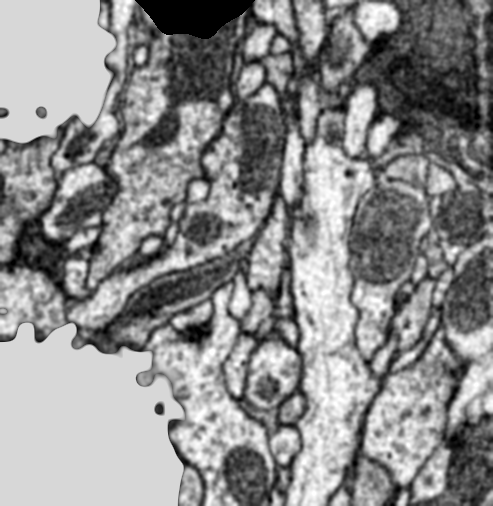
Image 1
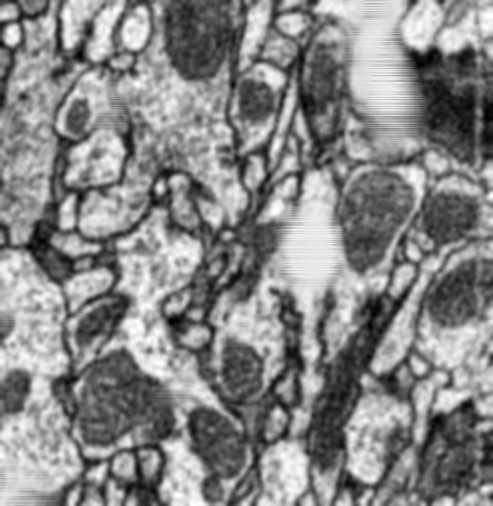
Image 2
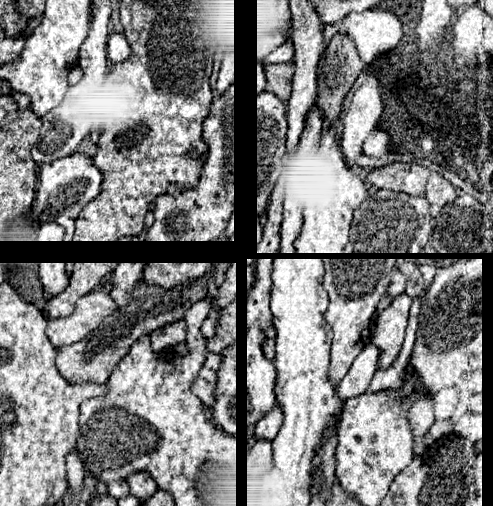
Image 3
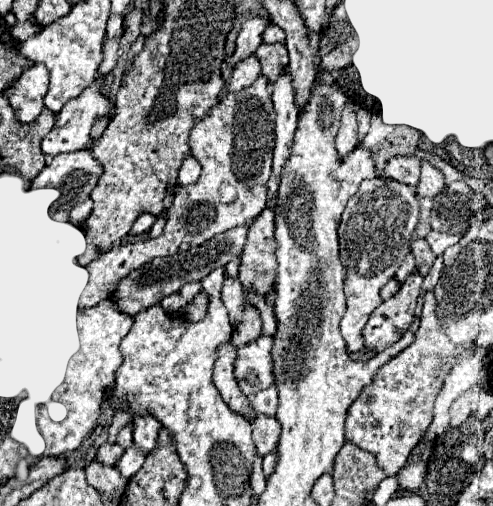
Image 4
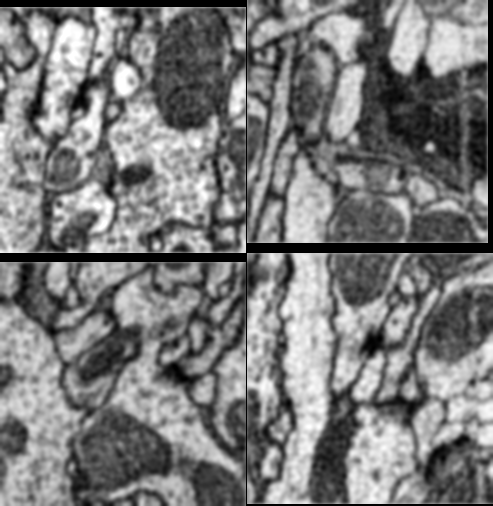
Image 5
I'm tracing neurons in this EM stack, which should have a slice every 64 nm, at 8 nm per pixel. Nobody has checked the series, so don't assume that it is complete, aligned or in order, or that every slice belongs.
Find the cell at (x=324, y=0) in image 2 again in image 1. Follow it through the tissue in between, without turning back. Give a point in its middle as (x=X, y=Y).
(x=377, y=19)

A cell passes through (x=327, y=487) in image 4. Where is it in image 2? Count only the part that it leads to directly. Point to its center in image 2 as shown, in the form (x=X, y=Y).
(x=308, y=504)

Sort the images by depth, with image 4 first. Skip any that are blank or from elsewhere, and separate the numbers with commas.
4, 1, 3, 5, 2

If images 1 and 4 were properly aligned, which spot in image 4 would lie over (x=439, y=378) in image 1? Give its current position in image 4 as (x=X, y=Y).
(x=423, y=372)

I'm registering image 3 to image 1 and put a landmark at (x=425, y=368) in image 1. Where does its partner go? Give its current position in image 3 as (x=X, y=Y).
(x=399, y=387)

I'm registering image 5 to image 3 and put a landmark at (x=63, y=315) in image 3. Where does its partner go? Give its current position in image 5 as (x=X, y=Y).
(x=68, y=330)

